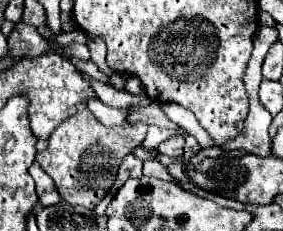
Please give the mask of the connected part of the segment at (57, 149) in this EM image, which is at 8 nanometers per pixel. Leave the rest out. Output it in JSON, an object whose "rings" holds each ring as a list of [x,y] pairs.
{"rings":[[[83,108],[51,132],[47,150],[37,152],[37,162],[53,178],[63,200],[73,206],[93,210],[115,182],[121,160],[143,142],[145,134],[147,124],[143,122],[125,122],[121,126],[107,128],[89,110]]]}

